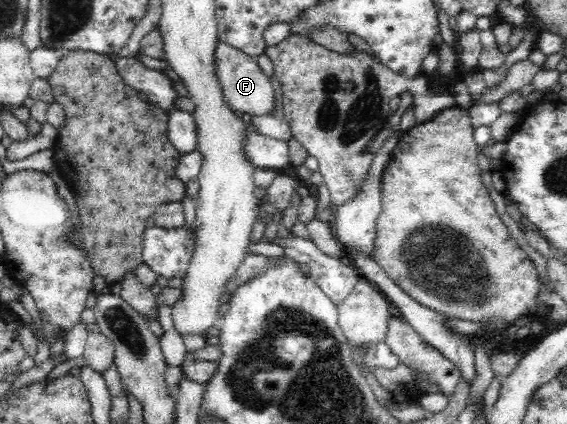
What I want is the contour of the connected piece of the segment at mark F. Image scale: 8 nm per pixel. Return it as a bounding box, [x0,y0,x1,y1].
[215,41,277,118]

